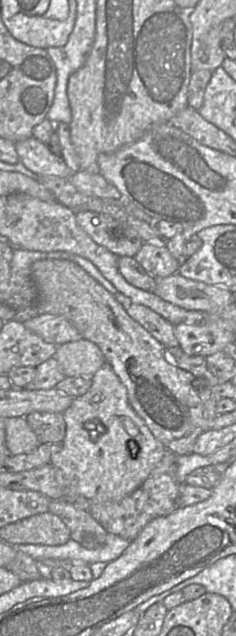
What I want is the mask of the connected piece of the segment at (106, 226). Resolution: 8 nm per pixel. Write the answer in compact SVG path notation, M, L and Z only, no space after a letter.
M77 211L77 224L96 242L119 257L135 257L144 242L125 221L91 211Z

